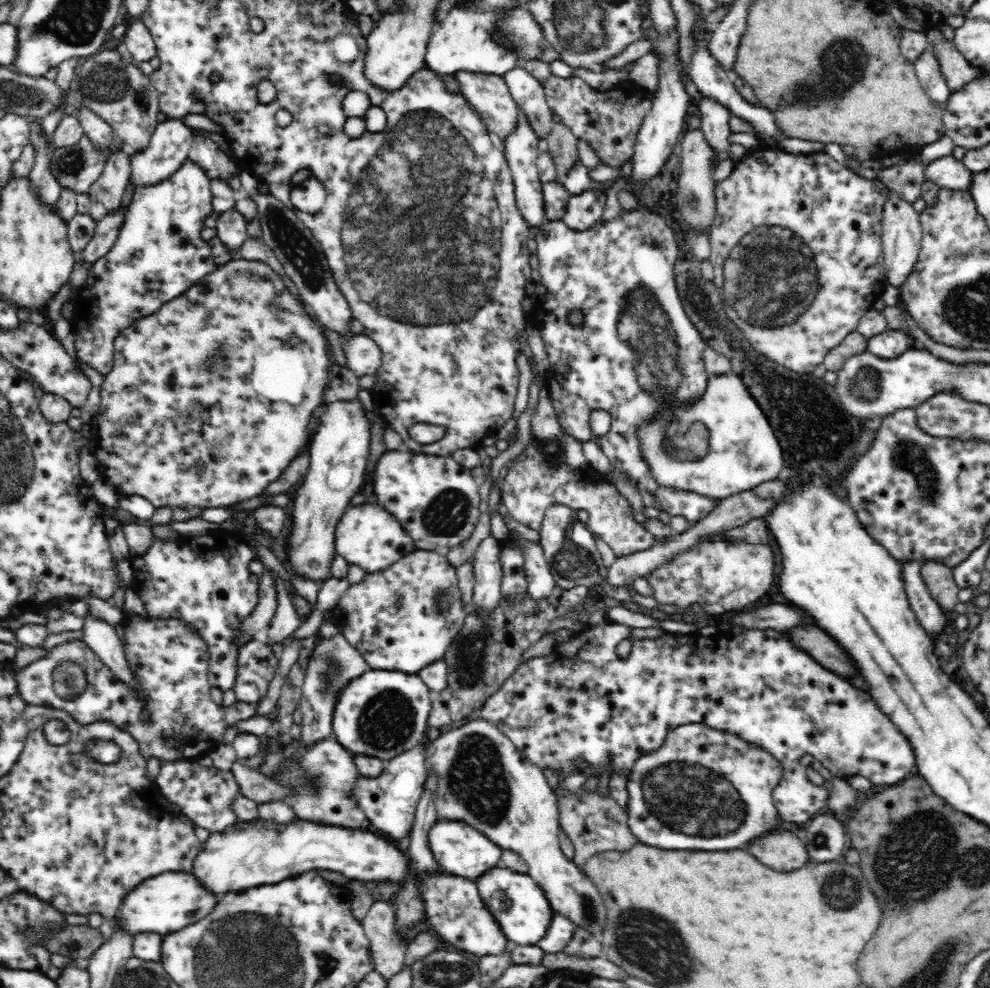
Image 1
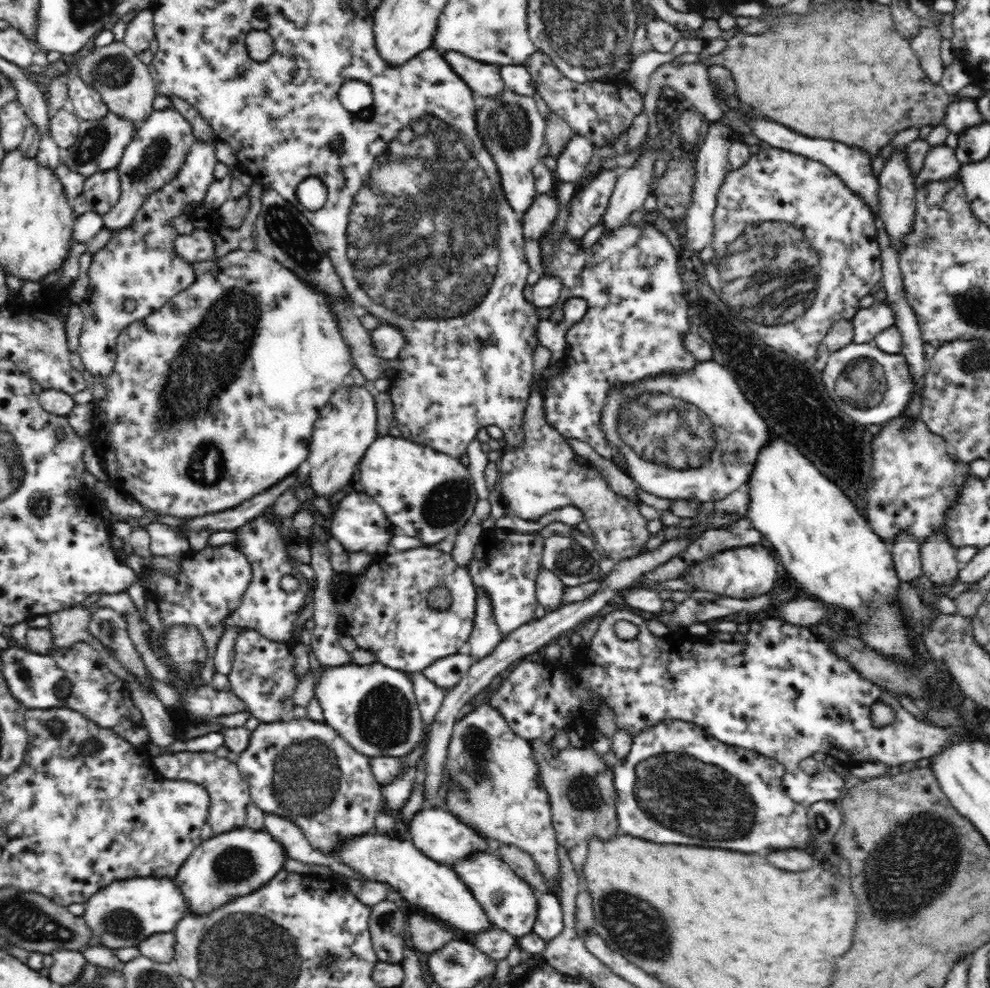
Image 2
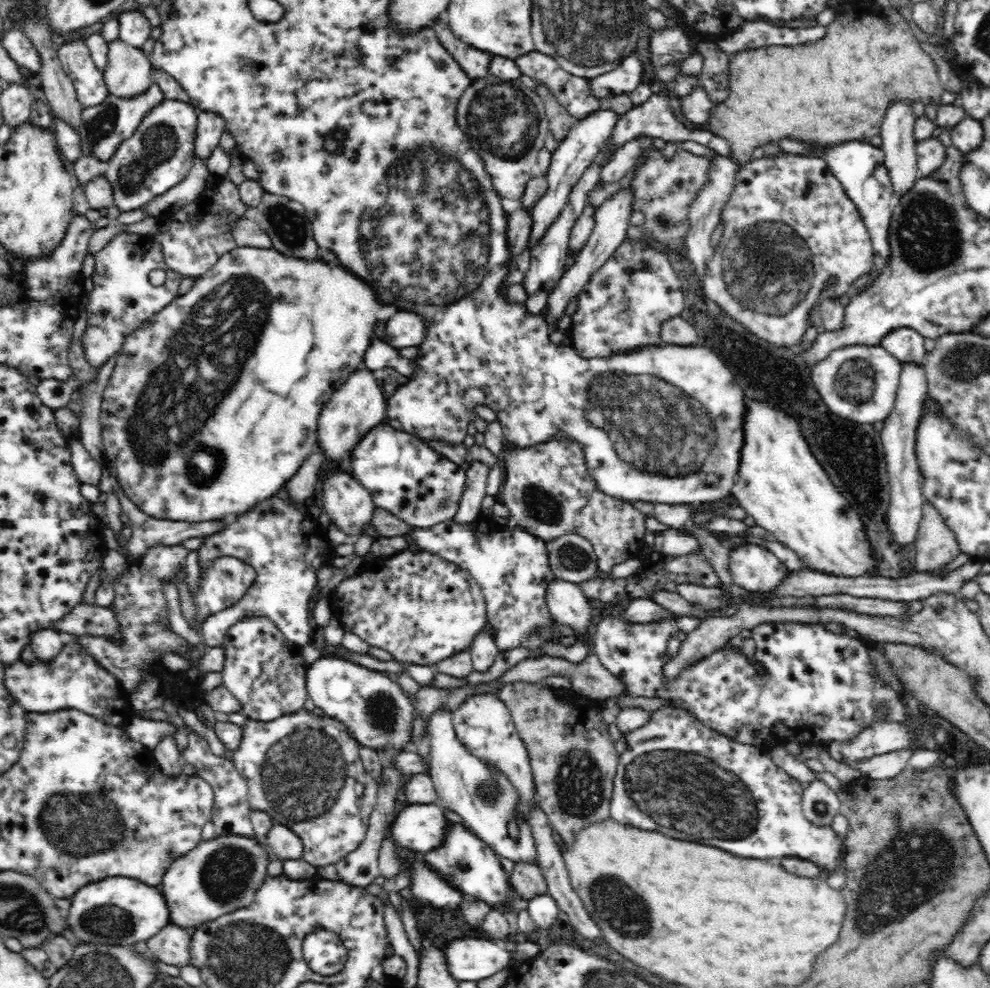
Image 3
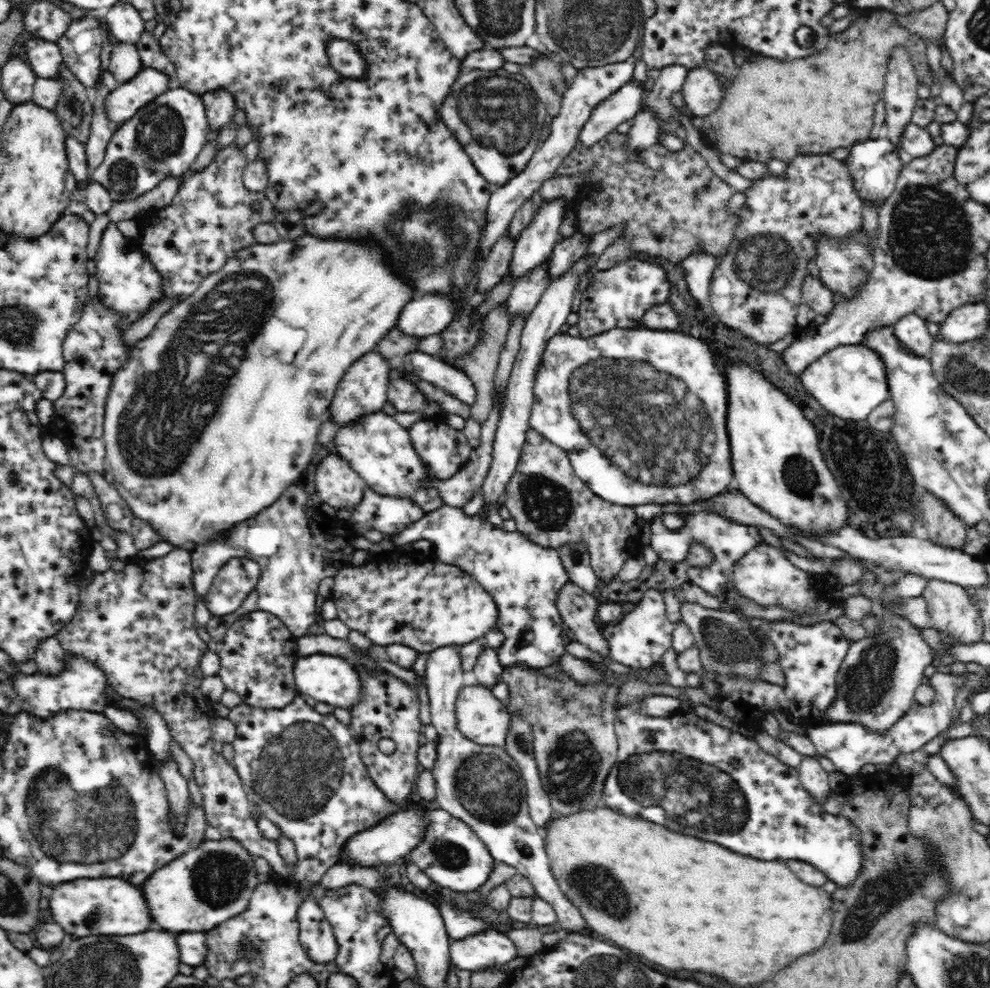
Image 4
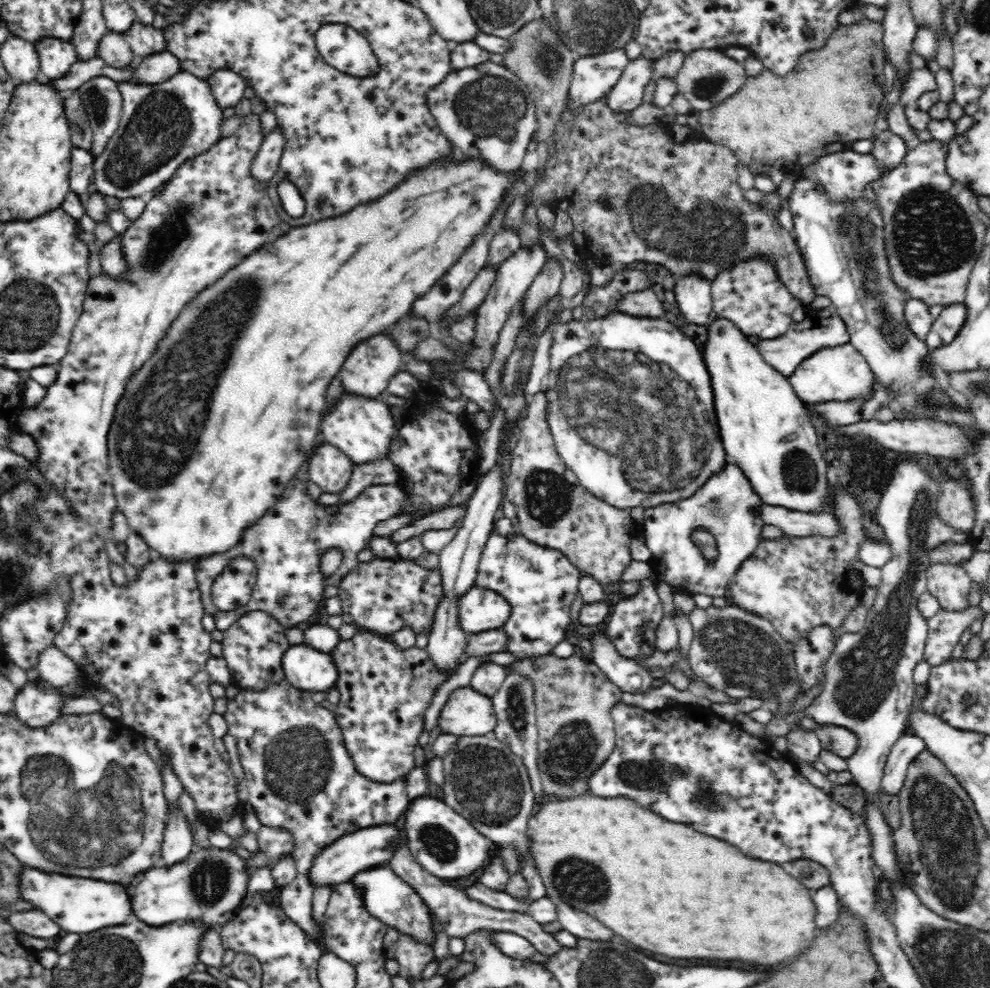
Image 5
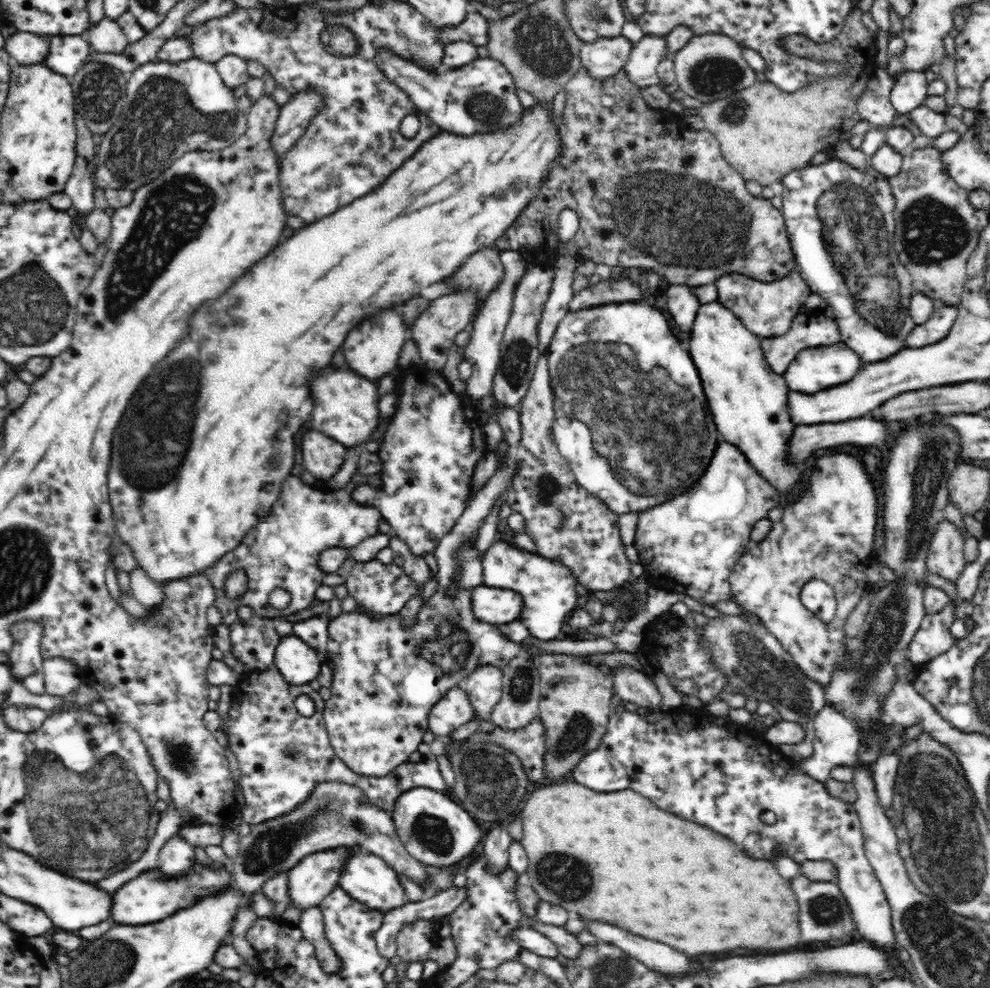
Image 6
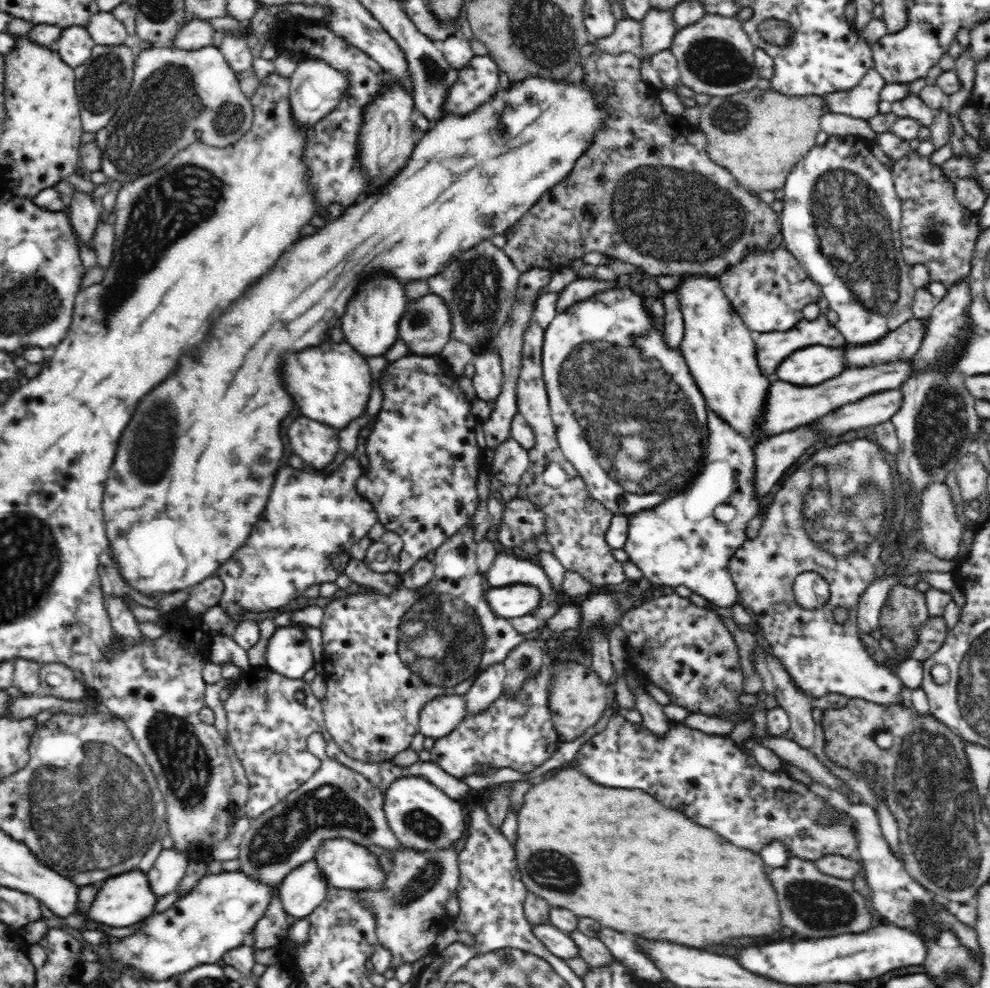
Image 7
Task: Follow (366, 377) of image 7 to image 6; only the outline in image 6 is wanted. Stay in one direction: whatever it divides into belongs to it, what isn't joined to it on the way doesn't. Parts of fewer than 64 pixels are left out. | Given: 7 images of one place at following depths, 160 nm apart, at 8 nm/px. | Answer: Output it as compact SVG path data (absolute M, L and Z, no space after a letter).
M330 364L318 373L311 381L312 412L309 419L312 419L312 428L328 435L348 449L368 442L368 438L380 425L378 402L381 395L377 390L377 384L364 379L364 376L356 375L351 367L338 370L332 368Z

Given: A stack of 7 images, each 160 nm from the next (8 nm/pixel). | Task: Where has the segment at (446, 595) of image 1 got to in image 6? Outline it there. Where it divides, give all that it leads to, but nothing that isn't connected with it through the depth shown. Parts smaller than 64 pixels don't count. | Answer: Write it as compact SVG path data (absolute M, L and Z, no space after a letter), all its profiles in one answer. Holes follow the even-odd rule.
M378 559L368 562L354 563L347 581L344 584L350 595L362 610L368 614L399 614L404 606L418 594L416 581L406 574L403 567L392 564L382 564ZM483 584L471 590L475 617L502 625L522 617L524 599L515 590L494 588Z

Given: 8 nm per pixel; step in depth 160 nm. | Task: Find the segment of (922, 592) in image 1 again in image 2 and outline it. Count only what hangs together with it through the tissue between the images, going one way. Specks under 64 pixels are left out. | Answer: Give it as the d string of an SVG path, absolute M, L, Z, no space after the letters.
M902 532L896 536L894 543L889 545L895 569L899 580L902 582L912 582L922 574L920 558L920 542L911 534Z

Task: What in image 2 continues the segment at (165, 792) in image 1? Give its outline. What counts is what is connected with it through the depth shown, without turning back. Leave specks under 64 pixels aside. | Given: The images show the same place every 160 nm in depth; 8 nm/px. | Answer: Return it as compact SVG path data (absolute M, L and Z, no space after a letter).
M180 751L153 757L153 765L161 778L166 780L187 779L190 782L199 783L208 791L208 797L210 797L212 804L206 824L212 828L214 835L245 827L248 814L247 806L250 804L251 798L248 783L244 780L236 763L208 751Z

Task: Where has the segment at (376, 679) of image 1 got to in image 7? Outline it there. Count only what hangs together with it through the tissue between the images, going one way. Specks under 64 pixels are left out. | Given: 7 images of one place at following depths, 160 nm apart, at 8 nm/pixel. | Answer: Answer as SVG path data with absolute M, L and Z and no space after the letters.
M277 627L270 636L266 652L267 666L286 678L300 678L314 667L314 657L301 628Z

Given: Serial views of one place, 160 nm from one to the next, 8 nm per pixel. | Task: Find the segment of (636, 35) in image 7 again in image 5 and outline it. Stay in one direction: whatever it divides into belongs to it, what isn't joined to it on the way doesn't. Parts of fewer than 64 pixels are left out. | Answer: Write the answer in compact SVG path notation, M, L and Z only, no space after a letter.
M622 43L604 54L579 56L569 84L571 106L578 108L602 98L618 82L629 58Z

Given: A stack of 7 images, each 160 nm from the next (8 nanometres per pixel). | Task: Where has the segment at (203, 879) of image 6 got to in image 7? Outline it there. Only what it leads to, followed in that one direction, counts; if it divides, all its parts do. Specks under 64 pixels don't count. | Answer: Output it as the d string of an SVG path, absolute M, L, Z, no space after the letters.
M136 869L116 877L110 877L104 881L106 884L99 884L102 888L98 888L96 892L98 896L94 896L96 900L93 899L88 911L88 918L113 928L124 928L145 921L155 913L154 908L158 902L158 897L150 889L150 883L146 876L147 874L142 870Z

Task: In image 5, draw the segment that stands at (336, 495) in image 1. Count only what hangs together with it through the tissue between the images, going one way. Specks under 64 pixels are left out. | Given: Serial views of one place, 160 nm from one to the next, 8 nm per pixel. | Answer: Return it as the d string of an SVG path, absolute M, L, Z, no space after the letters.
M381 332L366 339L365 342L356 344L340 368L339 376L344 391L360 394L370 399L378 398L387 390L393 376L402 370L403 355L404 352L400 351L399 344L396 344L390 332Z

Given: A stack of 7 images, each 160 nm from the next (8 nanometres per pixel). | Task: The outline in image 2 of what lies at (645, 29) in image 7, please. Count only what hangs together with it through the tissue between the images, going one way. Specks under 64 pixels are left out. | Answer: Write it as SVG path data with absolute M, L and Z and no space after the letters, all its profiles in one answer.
M574 134L566 148L560 152L560 156L556 158L557 167L552 171L553 188L552 195L557 198L557 190L555 185L560 182L578 182L582 178L582 172L586 170L586 166L590 163L594 154L593 144L581 134Z

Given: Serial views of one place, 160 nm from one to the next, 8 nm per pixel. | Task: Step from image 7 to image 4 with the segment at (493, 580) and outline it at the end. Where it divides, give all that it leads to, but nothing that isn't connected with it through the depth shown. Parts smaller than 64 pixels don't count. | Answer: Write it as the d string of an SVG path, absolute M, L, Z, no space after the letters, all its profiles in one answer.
M446 504L434 512L425 514L420 520L412 522L402 532L386 537L386 539L391 539L397 551L404 544L428 540L432 544L433 556L436 559L458 566L471 574L482 585L482 588L491 594L499 610L499 618L495 626L504 634L504 641L496 648L496 654L504 666L525 662L532 668L542 668L542 666L550 666L552 662L556 662L565 652L566 645L562 638L563 618L556 607L556 600L563 586L570 580L557 549L540 546L518 530L508 532L502 527L495 527L490 521L482 519L478 513L469 516L462 509Z

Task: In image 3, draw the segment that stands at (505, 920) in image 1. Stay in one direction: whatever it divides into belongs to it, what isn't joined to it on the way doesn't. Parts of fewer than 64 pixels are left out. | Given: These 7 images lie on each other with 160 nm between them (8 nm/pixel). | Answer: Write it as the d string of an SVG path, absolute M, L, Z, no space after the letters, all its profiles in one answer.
M450 822L444 842L436 850L426 852L423 861L426 863L426 866L429 866L430 870L436 870L437 873L440 873L440 877L444 877L448 884L456 887L465 897L484 900L491 908L506 909L508 908L506 904L510 904L512 898L518 900L518 894L511 886L511 882L508 880L508 876L506 876L506 872L500 863L500 858L494 852L494 849L489 848L484 841L478 839L466 826L454 825Z

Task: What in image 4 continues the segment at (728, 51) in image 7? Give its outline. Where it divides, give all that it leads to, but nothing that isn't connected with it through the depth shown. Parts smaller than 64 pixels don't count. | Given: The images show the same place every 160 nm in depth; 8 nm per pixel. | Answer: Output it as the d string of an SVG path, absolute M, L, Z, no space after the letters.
M701 64L689 69L680 91L688 110L692 110L694 116L704 118L720 106L724 92L731 82L732 78L720 84L718 75Z

